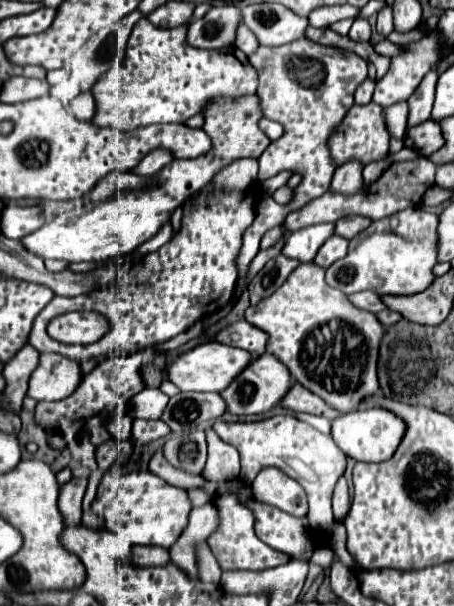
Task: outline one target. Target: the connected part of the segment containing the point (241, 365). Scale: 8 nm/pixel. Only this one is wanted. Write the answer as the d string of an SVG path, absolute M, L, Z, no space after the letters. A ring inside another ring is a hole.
M208 341L202 345L196 345L194 349L182 353L182 357L168 369L168 379L180 389L180 391L216 391L220 393L224 387L228 387L238 373L242 373L250 363L254 353L224 345L218 341Z

